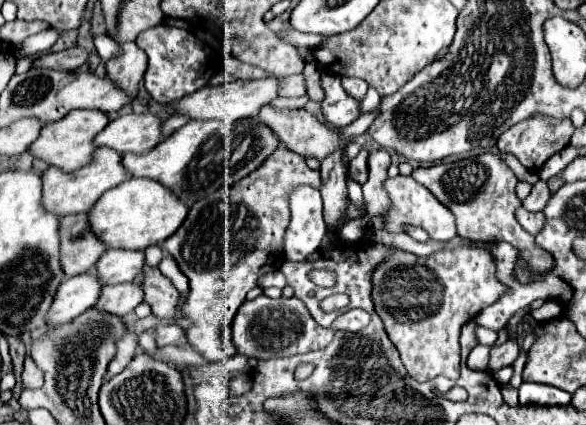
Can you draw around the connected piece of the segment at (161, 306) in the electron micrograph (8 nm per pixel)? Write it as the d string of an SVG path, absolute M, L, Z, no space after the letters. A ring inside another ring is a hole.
M144 267L144 301L152 307L152 315L174 321L176 313L180 309L180 293L174 289L174 285L152 267Z

